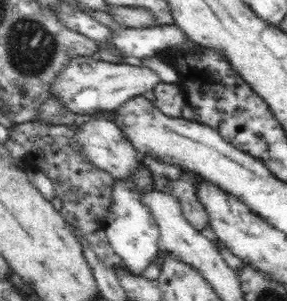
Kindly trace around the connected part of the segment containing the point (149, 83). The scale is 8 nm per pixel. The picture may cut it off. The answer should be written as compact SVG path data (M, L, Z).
M87 57L71 59L67 66L55 77L50 95L57 97L65 107L76 114L95 114L98 111L115 111L121 104L136 96L141 96L161 83L161 78L147 66L134 66L113 62L103 62Z

